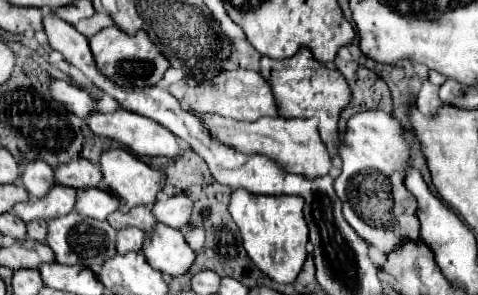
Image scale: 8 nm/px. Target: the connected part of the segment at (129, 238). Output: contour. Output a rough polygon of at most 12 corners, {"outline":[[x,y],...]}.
{"outline":[[122,228],[116,234],[118,254],[142,248],[142,230]]}

